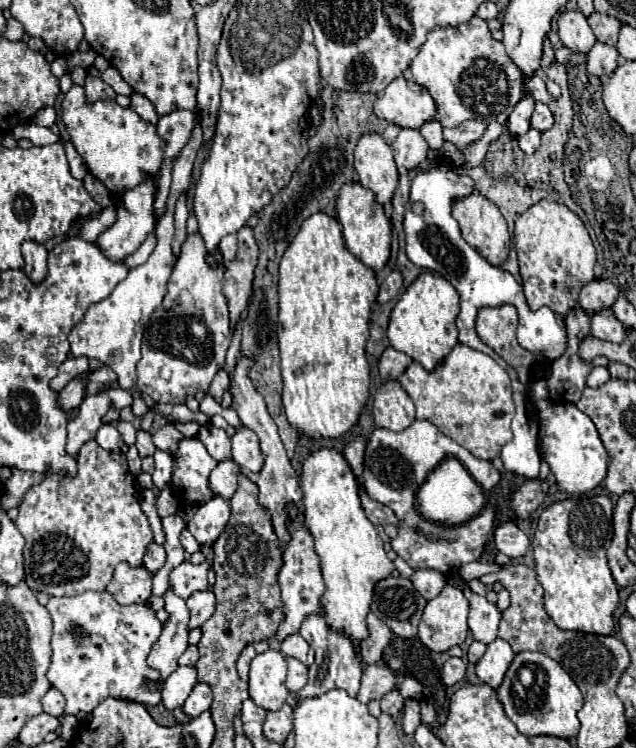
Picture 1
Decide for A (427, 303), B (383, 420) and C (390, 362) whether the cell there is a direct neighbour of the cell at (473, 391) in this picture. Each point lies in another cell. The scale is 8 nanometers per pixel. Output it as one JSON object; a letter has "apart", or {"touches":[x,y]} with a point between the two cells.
{"A":{"touches":[438,363]},"B":{"touches":[409,397]},"C":{"touches":[405,370]}}

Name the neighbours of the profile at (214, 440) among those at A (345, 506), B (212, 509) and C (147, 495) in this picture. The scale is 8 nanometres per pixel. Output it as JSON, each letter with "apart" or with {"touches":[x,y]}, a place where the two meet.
{"A":"apart","B":"apart","C":"apart"}

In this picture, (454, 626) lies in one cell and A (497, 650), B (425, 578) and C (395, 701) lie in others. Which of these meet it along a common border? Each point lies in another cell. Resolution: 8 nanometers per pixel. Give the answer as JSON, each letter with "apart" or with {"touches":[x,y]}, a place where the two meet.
{"A":"apart","B":{"touches":[438,593]},"C":"apart"}

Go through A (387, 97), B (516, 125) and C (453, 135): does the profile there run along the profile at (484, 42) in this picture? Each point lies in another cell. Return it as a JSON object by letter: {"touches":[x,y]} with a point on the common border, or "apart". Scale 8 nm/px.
{"A":{"touches":[429,95]},"B":{"touches":[515,105]},"C":{"touches":[465,122]}}

